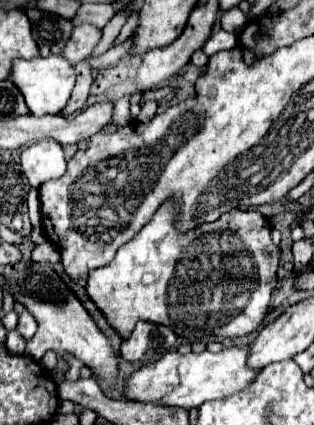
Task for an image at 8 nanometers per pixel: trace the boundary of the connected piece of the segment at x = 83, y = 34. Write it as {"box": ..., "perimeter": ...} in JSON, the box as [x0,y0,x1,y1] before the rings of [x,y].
{"box":[63,24,101,64],"perimeter":[[[81,24],[73,28],[73,36],[67,40],[67,46],[63,48],[63,56],[71,62],[77,64],[83,58],[87,58],[91,54],[91,50],[95,48],[95,44],[101,38],[101,30],[91,26],[91,24]]]}

